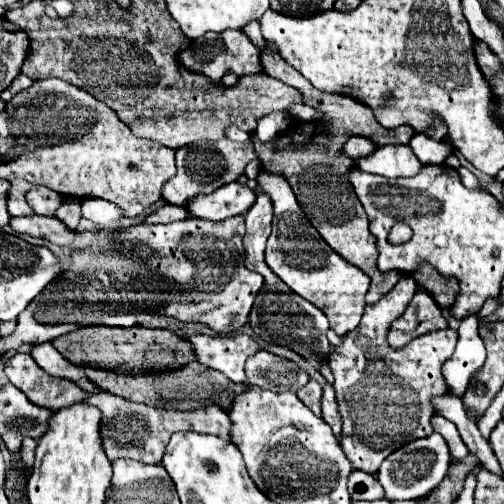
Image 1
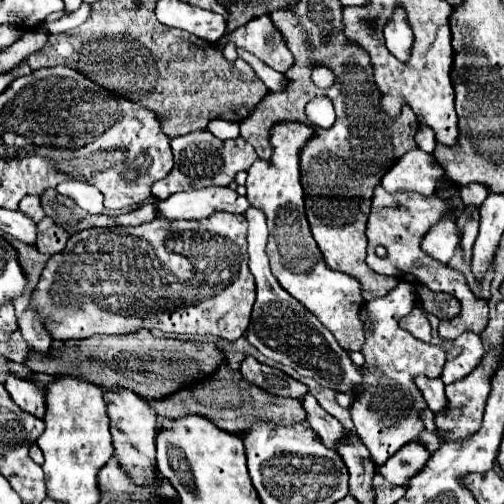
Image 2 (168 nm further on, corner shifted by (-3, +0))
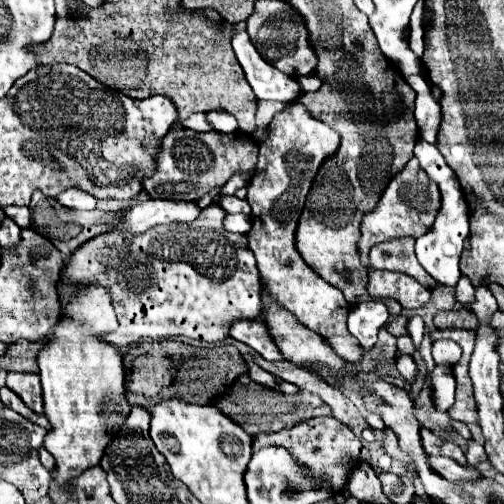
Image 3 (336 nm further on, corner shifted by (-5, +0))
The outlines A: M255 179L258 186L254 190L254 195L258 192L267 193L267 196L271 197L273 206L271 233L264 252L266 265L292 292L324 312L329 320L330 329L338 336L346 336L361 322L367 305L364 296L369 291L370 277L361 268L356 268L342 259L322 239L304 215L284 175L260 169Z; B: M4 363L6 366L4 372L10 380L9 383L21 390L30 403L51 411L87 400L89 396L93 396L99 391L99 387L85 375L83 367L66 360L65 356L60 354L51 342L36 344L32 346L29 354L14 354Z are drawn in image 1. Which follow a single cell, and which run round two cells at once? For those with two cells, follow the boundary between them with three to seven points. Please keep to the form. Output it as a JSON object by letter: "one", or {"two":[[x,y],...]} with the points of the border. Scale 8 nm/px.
{"A":"one","B":{"two":[[29,353],[31,358],[49,375],[70,379],[89,395]]}}

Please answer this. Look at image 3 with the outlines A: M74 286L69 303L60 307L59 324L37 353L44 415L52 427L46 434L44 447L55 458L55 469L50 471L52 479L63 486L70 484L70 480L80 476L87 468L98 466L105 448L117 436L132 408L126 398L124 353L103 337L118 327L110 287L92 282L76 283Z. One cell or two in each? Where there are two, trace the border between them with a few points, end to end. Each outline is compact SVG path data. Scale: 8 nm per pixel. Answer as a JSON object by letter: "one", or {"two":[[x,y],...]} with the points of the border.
{"A":"one"}

